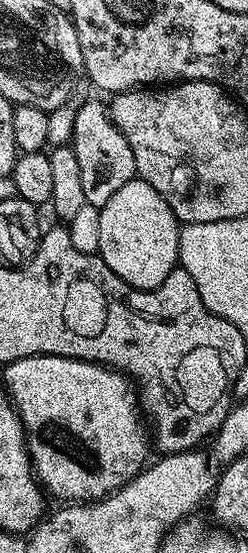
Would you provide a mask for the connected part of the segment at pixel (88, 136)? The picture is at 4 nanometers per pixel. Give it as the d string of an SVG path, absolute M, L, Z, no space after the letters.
M89 100L81 104L75 114L71 146L75 150L75 159L79 162L80 181L83 182L83 198L86 205L100 206L119 190L119 186L127 186L127 182L137 176L135 154L131 154L131 146L127 146L127 138L109 117L109 109L104 103L96 104Z

